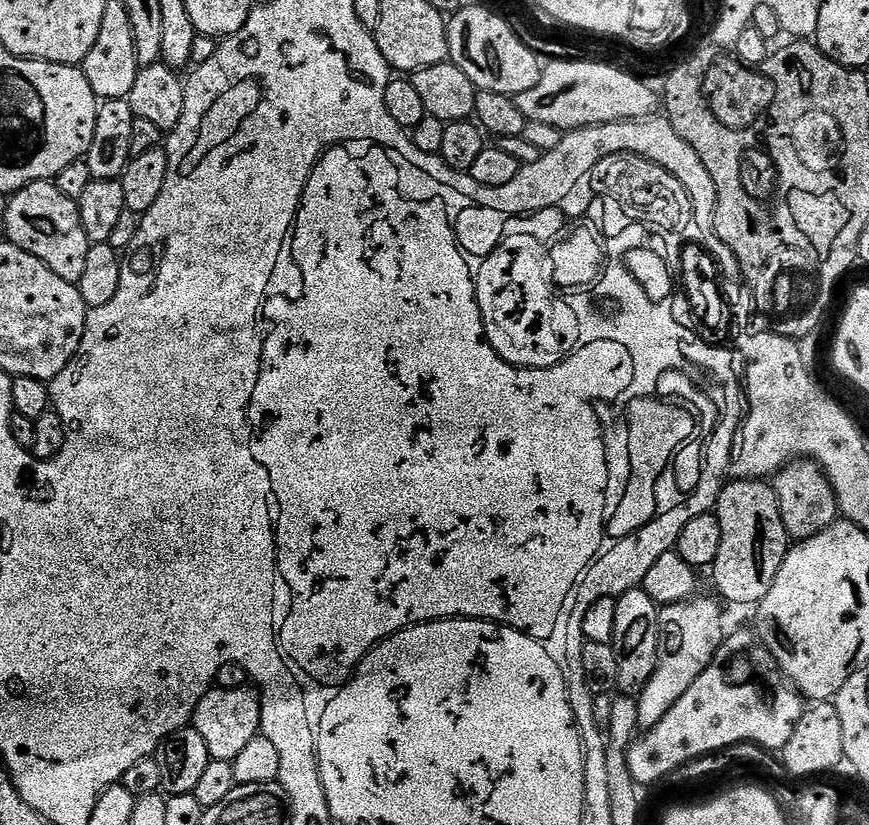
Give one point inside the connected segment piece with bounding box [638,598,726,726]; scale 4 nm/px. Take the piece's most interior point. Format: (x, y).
(691, 633)

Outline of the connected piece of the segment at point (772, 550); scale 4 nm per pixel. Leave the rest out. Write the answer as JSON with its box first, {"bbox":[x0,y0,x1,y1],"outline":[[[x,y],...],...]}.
{"bbox":[714,479,790,605],"outline":[[[733,479],[721,488],[714,515],[722,526],[722,550],[714,565],[719,595],[729,605],[759,605],[770,594],[770,586],[774,586],[790,547],[775,487],[764,480]]]}

